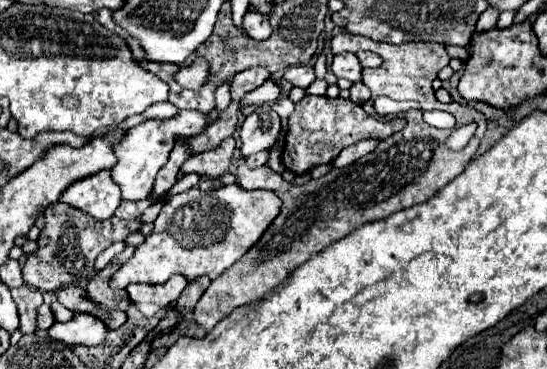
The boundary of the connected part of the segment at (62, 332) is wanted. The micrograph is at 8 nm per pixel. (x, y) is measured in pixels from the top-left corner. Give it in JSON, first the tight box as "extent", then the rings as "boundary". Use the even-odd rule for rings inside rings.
{"extent":[49,314,109,346],"boundary":[[[75,314],[73,320],[65,324],[55,322],[49,328],[49,336],[67,346],[73,346],[73,344],[99,346],[105,342],[107,334],[109,334],[109,328],[99,318],[93,318],[91,314]]]}

